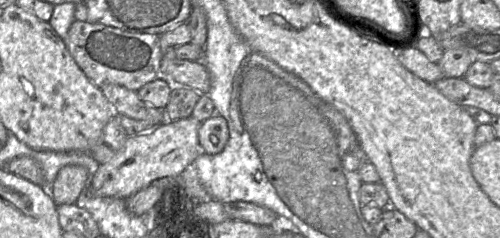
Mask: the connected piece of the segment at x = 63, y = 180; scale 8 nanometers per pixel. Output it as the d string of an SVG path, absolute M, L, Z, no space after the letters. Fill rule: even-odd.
M66 165L58 172L50 188L50 195L56 206L75 204L87 186L90 173L80 165Z

